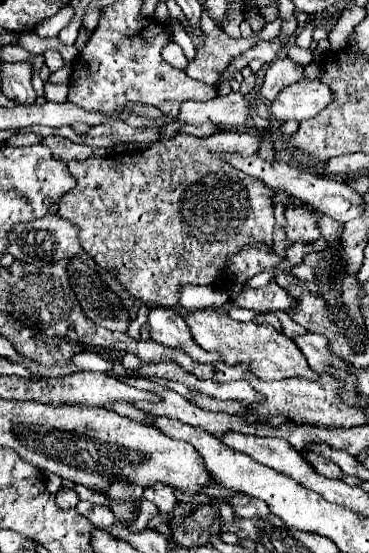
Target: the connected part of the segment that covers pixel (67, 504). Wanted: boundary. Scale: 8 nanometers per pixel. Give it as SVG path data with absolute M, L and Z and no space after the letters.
M63 486L63 488L55 494L55 500L57 500L57 506L59 506L59 508L67 510L67 508L75 508L75 506L77 506L79 496L77 496L77 492L75 492L73 488L65 488L65 486Z

